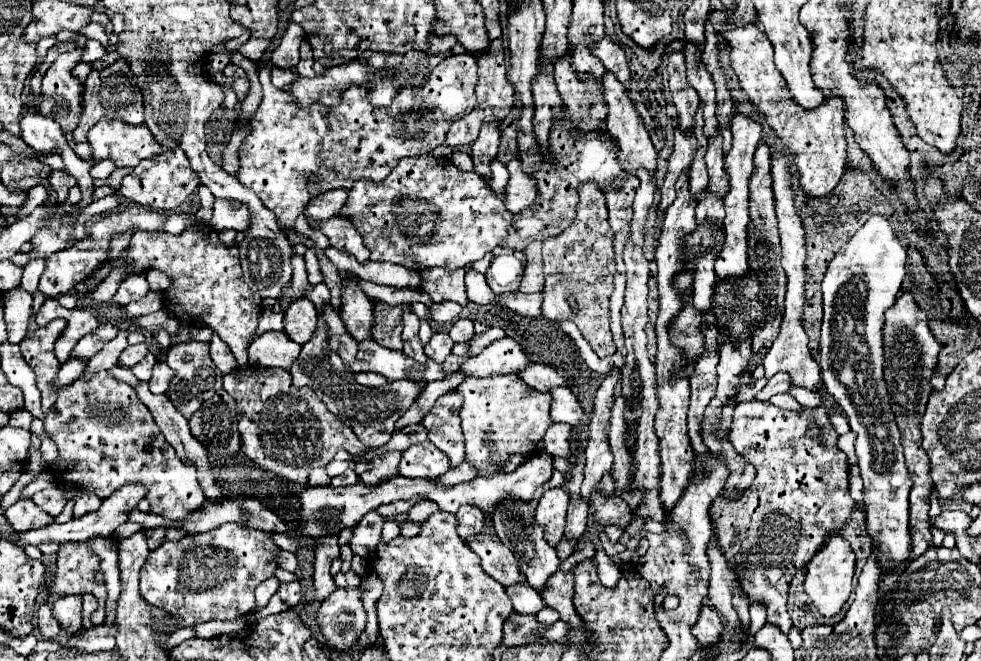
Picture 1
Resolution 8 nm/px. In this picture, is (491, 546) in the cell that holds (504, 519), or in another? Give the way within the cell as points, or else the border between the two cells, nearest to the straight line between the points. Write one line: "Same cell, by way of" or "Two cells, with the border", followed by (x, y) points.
Two cells, with the border (491, 513), (491, 523), (494, 525), (498, 538), (517, 557), (519, 569), (521, 569), (522, 574), (526, 577), (526, 581)

